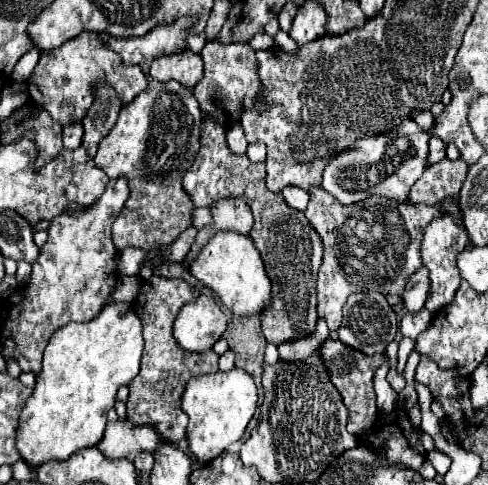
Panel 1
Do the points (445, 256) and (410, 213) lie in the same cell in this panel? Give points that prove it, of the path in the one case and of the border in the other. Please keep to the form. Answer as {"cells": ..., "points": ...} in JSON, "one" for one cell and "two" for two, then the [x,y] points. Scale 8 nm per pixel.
{"cells":"two","points":[[423,265],[420,254],[423,235],[426,231],[426,228],[433,221],[435,221],[436,218],[442,216],[451,216],[462,228],[464,228]]}

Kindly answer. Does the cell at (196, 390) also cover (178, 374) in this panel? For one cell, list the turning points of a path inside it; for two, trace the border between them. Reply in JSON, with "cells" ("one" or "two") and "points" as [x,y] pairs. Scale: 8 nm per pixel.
{"cells":"two","points":[[186,437],[189,418],[184,410],[182,410],[182,396],[185,394],[186,386],[196,376],[213,374],[219,371]]}

